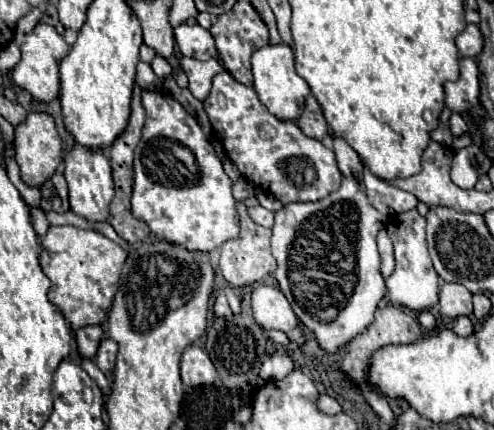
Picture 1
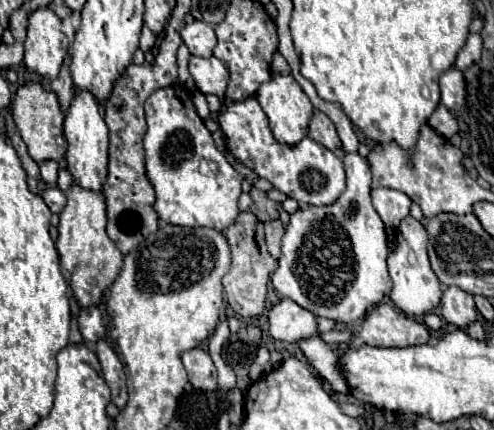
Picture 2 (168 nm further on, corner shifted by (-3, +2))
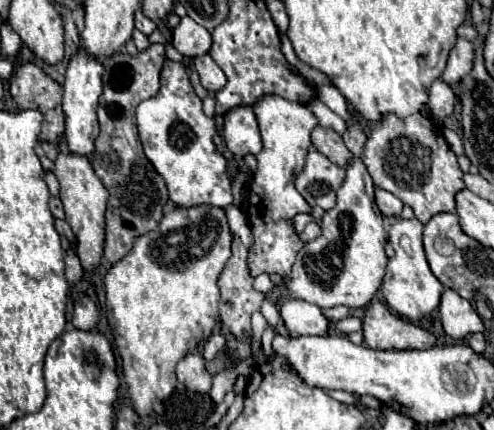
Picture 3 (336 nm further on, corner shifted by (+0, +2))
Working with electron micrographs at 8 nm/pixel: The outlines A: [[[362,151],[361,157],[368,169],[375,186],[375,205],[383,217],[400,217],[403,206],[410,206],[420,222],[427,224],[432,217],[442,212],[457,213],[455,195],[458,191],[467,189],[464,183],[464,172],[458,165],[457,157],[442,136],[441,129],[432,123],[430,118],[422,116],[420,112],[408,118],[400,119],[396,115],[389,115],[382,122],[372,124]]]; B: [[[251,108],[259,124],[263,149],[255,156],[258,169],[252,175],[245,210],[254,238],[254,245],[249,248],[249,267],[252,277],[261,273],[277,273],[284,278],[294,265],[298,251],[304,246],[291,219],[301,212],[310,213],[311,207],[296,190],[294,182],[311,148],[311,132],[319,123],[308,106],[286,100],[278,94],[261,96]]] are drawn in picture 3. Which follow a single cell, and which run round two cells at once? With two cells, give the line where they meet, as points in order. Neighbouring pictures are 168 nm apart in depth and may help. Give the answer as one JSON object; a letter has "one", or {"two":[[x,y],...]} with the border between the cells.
{"A":{"two":[[375,189],[380,188],[390,191],[404,205]]},"B":"one"}

